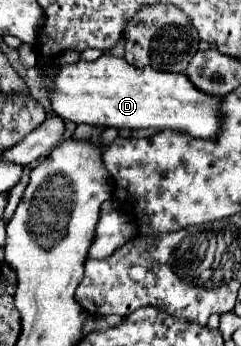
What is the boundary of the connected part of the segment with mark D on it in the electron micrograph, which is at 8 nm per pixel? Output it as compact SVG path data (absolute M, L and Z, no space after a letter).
M104 53L96 61L78 61L58 67L54 85L52 85L52 63L36 63L36 69L42 75L44 87L50 87L52 111L64 121L76 125L86 123L95 128L94 136L99 138L104 129L142 129L142 127L160 127L176 129L192 137L210 139L216 137L220 129L220 97L206 95L198 91L190 79L182 73L164 73L156 69L136 69L126 63L122 57Z

